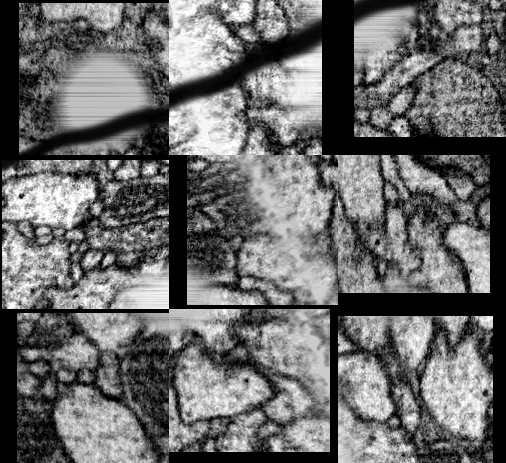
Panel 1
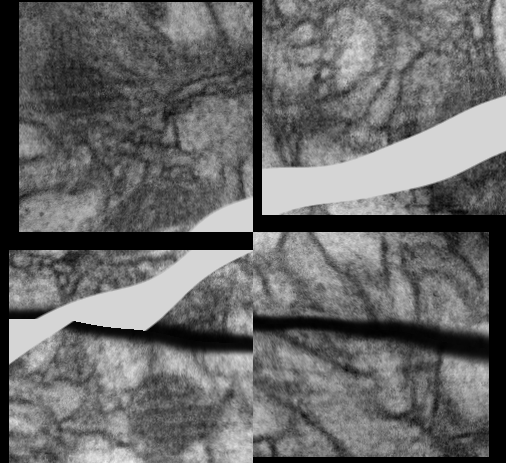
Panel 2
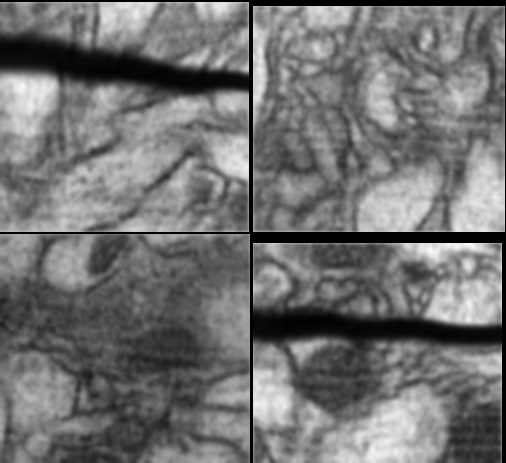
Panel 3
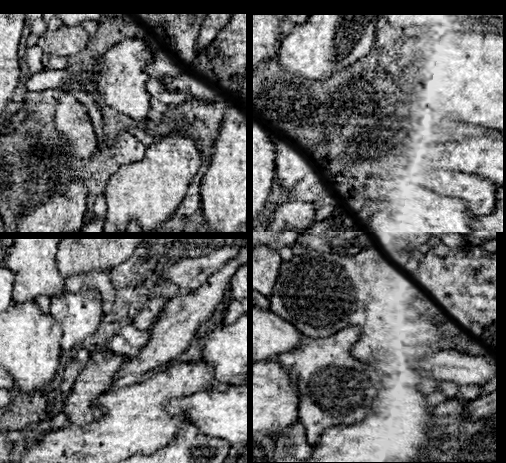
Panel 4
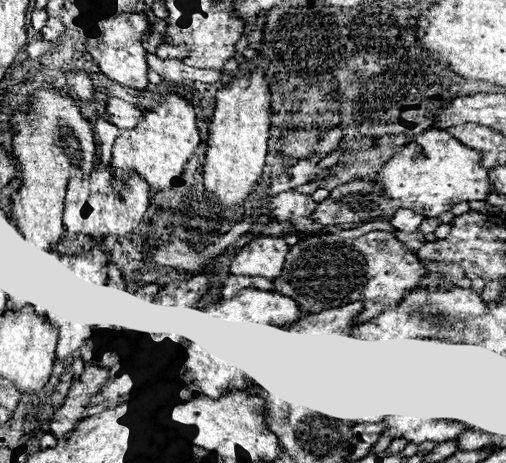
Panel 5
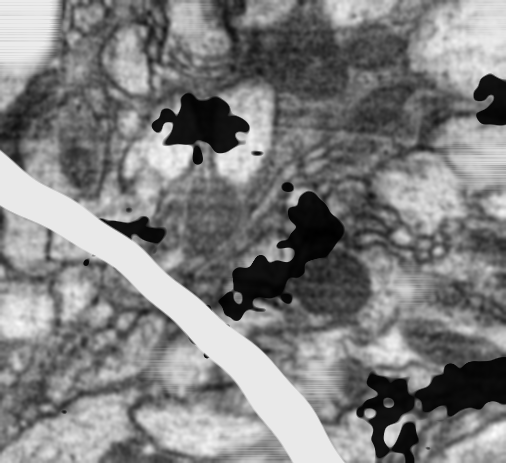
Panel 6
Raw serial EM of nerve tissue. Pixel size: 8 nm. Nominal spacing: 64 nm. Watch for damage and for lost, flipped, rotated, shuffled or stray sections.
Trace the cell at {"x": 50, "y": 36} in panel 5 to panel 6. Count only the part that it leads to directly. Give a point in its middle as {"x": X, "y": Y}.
{"x": 73, "y": 37}

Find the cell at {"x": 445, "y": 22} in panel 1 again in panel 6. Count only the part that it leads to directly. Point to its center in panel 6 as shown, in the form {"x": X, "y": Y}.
{"x": 83, "y": 18}

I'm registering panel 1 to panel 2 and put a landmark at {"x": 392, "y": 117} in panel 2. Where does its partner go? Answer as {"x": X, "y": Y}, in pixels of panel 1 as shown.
{"x": 413, "y": 109}

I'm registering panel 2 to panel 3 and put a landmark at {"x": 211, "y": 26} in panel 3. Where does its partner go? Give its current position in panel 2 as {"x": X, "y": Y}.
{"x": 262, "y": 253}

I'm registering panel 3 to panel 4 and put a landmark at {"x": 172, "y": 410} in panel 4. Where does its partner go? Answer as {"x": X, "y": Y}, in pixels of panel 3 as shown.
{"x": 170, "y": 139}

